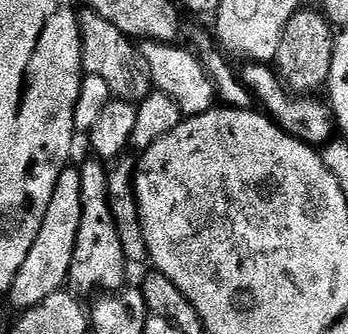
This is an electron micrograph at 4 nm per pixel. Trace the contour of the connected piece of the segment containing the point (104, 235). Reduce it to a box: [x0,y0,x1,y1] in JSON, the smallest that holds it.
[67,159,127,295]

